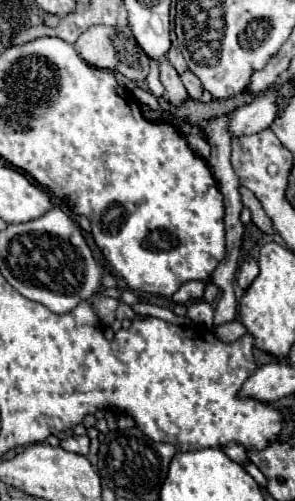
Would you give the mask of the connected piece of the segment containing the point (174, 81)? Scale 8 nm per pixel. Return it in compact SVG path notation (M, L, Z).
M164 59L164 61L160 63L160 81L162 81L164 89L166 89L166 99L168 99L168 103L172 103L174 107L178 107L178 105L182 105L182 103L186 103L186 101L190 99L186 87L182 85L178 73L176 73L174 67L168 63L168 59Z

